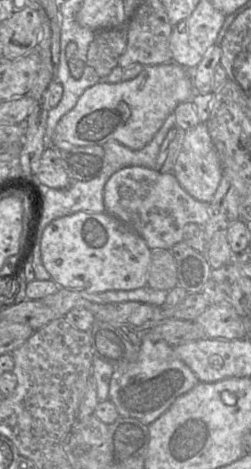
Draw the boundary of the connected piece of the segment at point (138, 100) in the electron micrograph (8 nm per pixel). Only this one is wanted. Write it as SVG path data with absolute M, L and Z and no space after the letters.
M173 61L145 66L143 71L131 80L118 83L101 80L87 88L76 105L60 119L49 145L59 150L61 147L103 145L115 140L132 150L140 150L153 139L175 108L180 103L191 100L194 94L193 82L187 70Z

